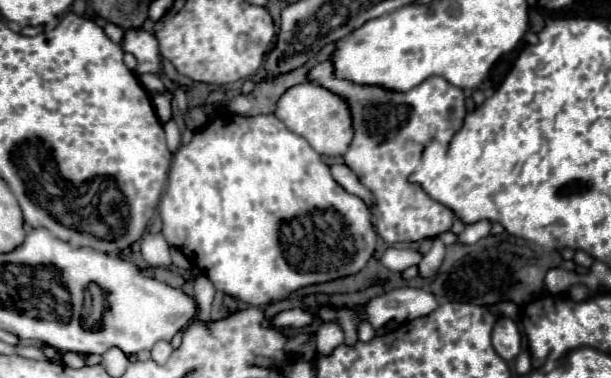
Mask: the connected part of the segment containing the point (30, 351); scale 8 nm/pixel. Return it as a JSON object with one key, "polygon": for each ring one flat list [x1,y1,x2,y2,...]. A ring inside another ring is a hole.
{"polygon":[[16,346,16,353,20,356,34,360,48,360,48,358,42,353,42,351,34,346]]}

